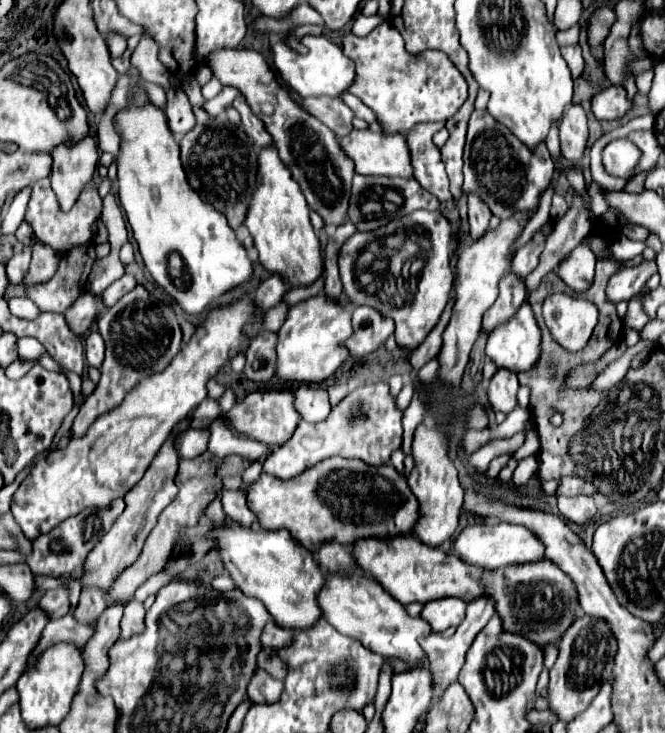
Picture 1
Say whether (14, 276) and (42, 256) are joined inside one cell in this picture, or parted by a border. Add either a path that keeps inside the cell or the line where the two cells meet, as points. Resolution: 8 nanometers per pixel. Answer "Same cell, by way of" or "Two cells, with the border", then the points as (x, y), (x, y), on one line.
Two cells, with the border (22, 284), (22, 280), (25, 278), (26, 272), (29, 270), (30, 262), (32, 259), (31, 247)

